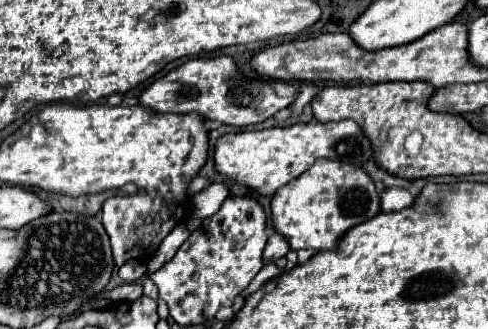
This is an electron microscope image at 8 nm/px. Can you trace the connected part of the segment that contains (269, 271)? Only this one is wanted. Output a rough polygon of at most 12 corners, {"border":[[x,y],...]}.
{"border":[[265,265],[240,295],[245,299],[284,270]]}

